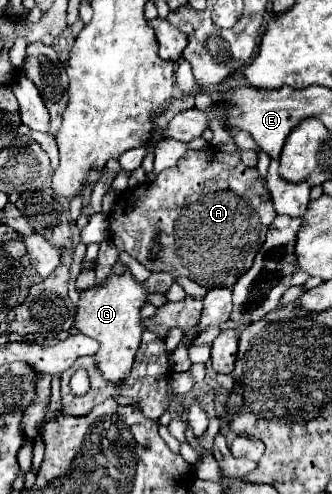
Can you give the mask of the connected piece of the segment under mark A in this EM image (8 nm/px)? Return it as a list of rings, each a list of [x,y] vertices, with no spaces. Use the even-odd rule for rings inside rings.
[[[207,148],[207,150],[187,150],[187,154],[185,154],[173,168],[167,168],[167,170],[163,170],[161,174],[157,174],[155,182],[151,182],[149,186],[147,186],[147,184],[141,184],[141,186],[135,186],[135,188],[125,190],[125,192],[119,196],[119,200],[117,200],[115,208],[113,208],[113,212],[109,214],[109,222],[111,222],[111,242],[115,244],[117,252],[127,252],[127,254],[131,254],[131,256],[137,258],[149,272],[171,272],[175,278],[177,278],[177,276],[187,276],[187,278],[191,278],[193,282],[197,282],[199,286],[211,290],[211,288],[221,288],[221,286],[233,286],[233,284],[251,268],[253,258],[255,258],[255,254],[259,252],[259,248],[263,246],[265,234],[267,234],[267,230],[269,230],[269,226],[271,226],[271,222],[273,222],[275,216],[277,216],[277,214],[275,214],[275,208],[271,206],[271,196],[269,196],[269,192],[267,192],[267,188],[265,188],[265,182],[259,178],[257,168],[245,168],[243,162],[241,162],[241,158],[239,158],[239,154],[227,154],[227,152],[221,152],[221,150],[215,150],[215,148]],[[157,228],[159,228],[159,232],[161,232],[163,236],[167,236],[167,238],[161,238],[161,240],[159,240],[159,242],[161,242],[161,254],[159,254],[157,260],[151,260],[151,258],[149,258],[149,250],[151,250],[151,244],[153,244],[153,240],[155,240],[155,236],[157,236]]]

